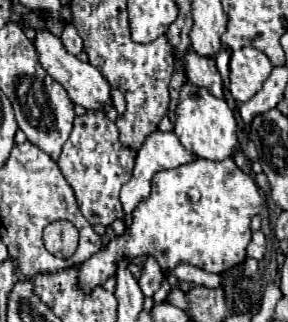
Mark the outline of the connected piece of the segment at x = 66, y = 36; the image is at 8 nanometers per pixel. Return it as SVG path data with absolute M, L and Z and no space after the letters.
M68 23L68 25L64 27L60 39L62 39L64 47L72 55L77 56L83 50L83 40L80 39L80 35L78 35L78 31L76 31L76 27L74 27L72 23Z

